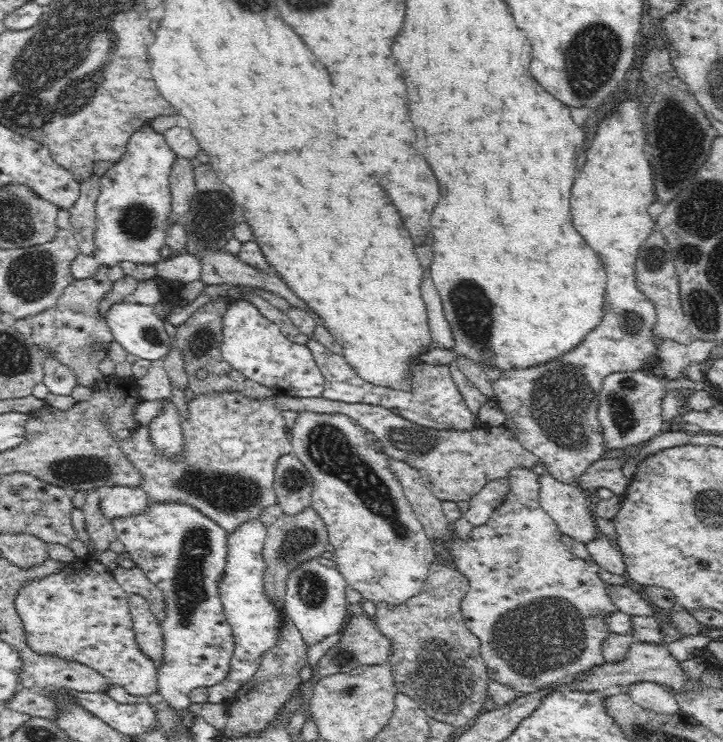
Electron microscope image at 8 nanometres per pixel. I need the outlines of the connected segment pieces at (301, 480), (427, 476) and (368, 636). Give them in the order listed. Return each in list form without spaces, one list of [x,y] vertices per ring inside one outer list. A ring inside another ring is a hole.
[[[293,453],[278,458],[274,473],[273,489],[276,493],[275,503],[283,510],[283,514],[300,514],[306,507],[311,506],[313,478],[302,461]]]
[[[278,396],[277,406],[280,411],[312,411],[320,414],[345,414],[356,421],[358,425],[365,428],[367,431],[373,432],[375,436],[383,444],[383,452],[389,455],[392,459],[400,460],[413,466],[419,473],[422,479],[430,483],[431,487],[436,490],[433,492],[441,501],[453,500],[460,502],[462,500],[469,501],[472,497],[480,492],[490,481],[506,478],[508,473],[514,468],[526,467],[531,469],[539,462],[539,458],[528,452],[521,442],[509,431],[508,428],[491,428],[484,429],[468,429],[468,430],[436,430],[426,429],[408,419],[392,413],[386,407],[371,406],[366,404],[347,404],[346,402],[327,400],[327,398],[296,398],[287,396]]]
[[[354,616],[346,626],[342,642],[322,658],[318,672],[324,677],[350,673],[356,666],[387,663],[390,654],[391,643],[378,632],[377,625]]]

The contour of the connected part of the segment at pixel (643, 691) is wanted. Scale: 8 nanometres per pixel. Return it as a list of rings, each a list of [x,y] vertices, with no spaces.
[[[638,682],[629,686],[629,695],[640,706],[662,714],[680,712],[676,697],[664,685]]]

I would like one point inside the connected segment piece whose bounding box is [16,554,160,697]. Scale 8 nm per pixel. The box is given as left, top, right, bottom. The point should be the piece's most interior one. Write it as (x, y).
(82, 613)

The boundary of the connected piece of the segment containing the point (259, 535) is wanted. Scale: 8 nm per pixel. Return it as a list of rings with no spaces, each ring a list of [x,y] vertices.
[[[260,518],[243,522],[242,525],[228,535],[227,560],[224,575],[219,582],[219,595],[223,611],[231,630],[235,650],[230,660],[228,677],[210,688],[208,701],[225,703],[231,700],[235,692],[259,672],[260,663],[265,655],[276,646],[279,634],[285,625],[276,604],[271,602],[263,586],[263,572],[266,563],[263,559],[263,548],[268,526]]]

